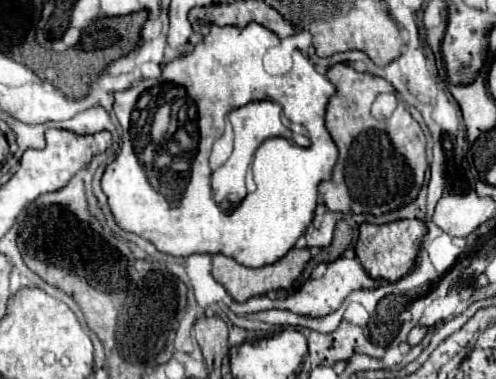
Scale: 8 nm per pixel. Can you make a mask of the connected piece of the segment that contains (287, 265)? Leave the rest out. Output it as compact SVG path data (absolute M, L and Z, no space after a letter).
M292 249L280 261L276 261L272 265L266 265L266 267L260 267L260 269L250 269L246 265L240 265L238 261L234 261L232 257L226 257L226 255L212 255L212 275L218 283L224 285L224 289L234 297L234 301L242 303L250 297L266 295L268 291L290 287L298 279L298 275L302 273L302 269L308 261L310 261L310 251L308 249Z

